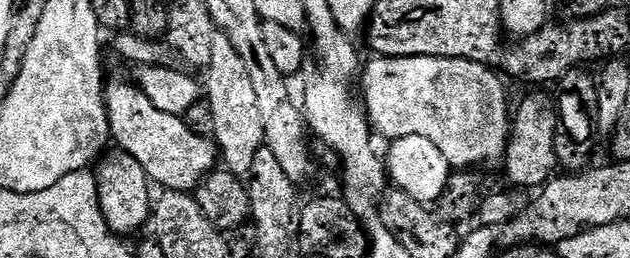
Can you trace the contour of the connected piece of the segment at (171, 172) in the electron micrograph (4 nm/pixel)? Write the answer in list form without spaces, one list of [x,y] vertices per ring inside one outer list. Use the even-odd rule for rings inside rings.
[[[108,84],[105,96],[114,144],[137,159],[156,186],[159,184],[164,190],[176,189],[178,192],[194,191],[199,182],[216,168],[217,146],[214,140],[189,131],[182,116],[157,111],[138,85]]]

